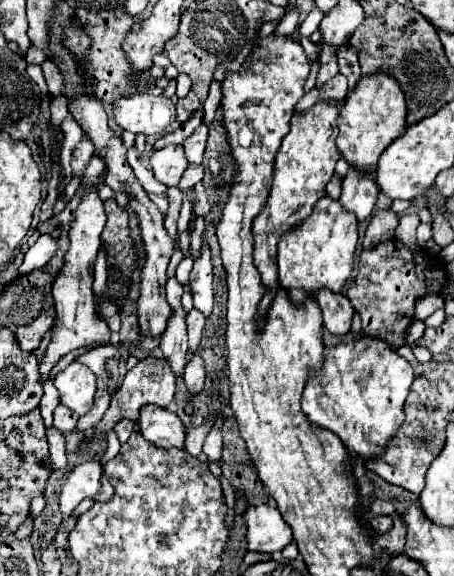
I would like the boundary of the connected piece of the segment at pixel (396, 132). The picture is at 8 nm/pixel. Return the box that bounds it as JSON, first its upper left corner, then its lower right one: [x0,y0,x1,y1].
[337,73,407,171]

